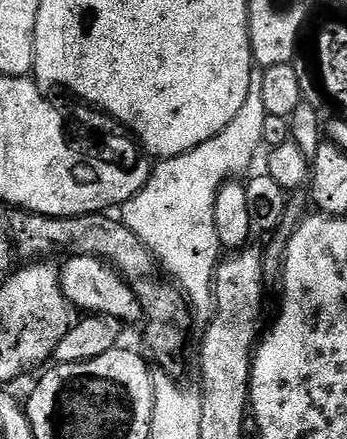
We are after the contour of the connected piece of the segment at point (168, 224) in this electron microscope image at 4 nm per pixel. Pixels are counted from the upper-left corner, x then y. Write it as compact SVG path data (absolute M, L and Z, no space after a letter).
M254 68L251 72L251 88L239 116L223 128L211 140L191 148L187 153L174 158L162 158L154 165L147 184L131 200L127 200L119 208L120 221L125 223L143 244L157 258L157 265L172 281L181 287L198 323L208 324L213 319L213 277L223 258L223 247L219 240L219 232L215 232L215 196L219 188L227 180L236 179L253 162L261 141L265 138L265 122L267 115L263 108L263 69Z

